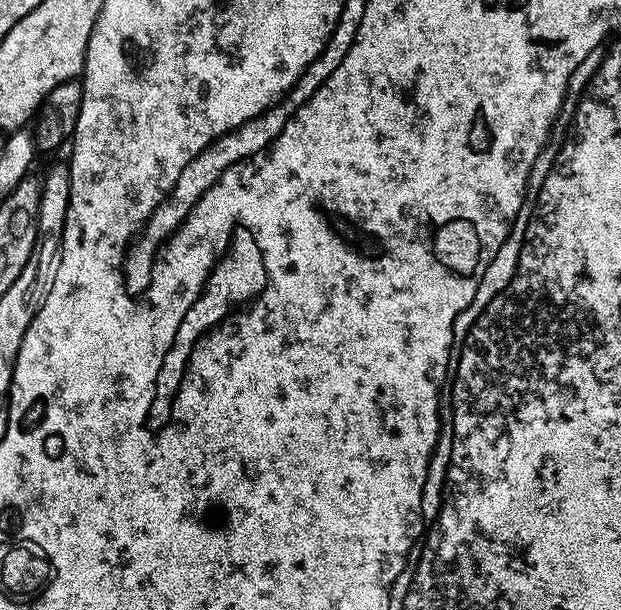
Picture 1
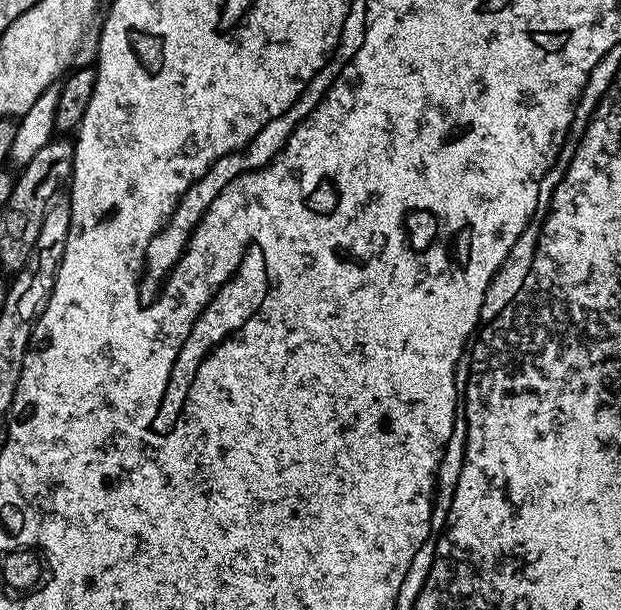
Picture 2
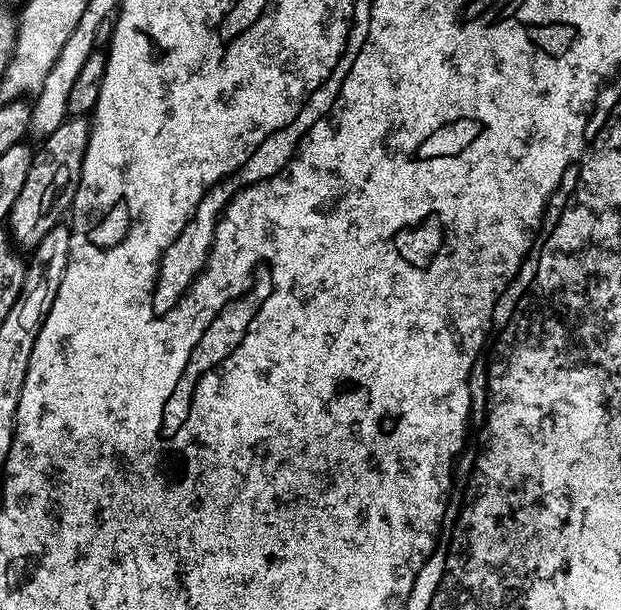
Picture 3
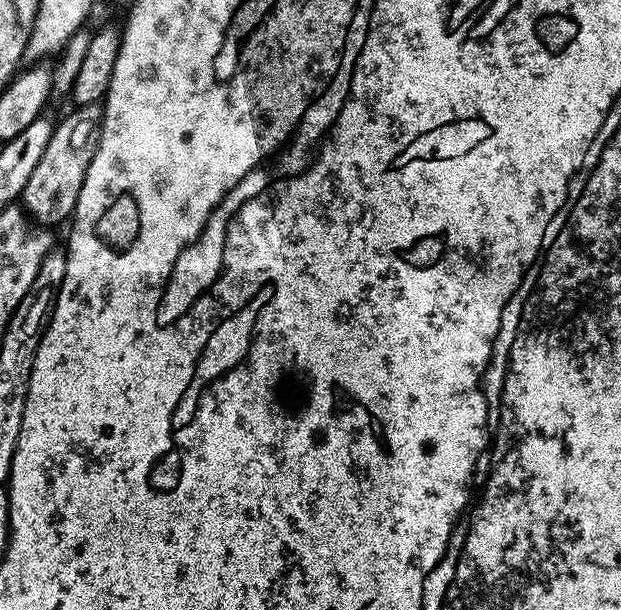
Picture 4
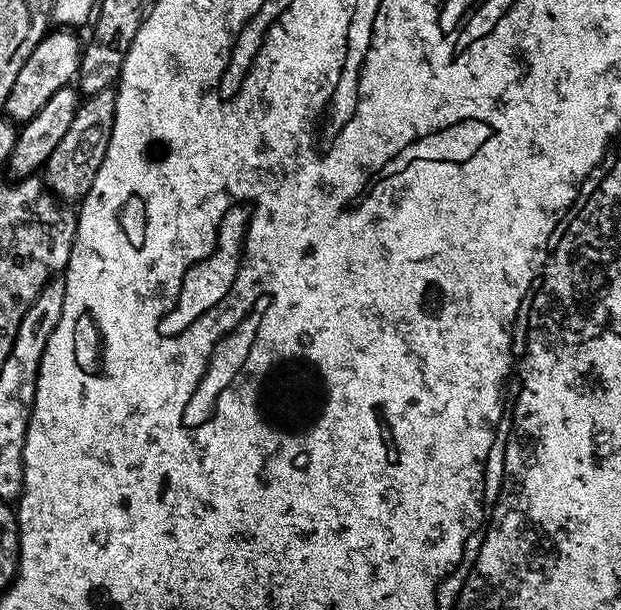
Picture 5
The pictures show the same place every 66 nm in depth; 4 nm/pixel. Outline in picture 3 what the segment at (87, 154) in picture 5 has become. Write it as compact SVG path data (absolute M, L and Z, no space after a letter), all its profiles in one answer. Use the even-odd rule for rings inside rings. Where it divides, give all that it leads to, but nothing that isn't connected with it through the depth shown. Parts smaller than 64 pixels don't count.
M69 115L62 126L54 130L54 134L39 141L40 149L35 149L30 174L26 174L26 183L18 193L6 221L6 231L17 249L36 248L38 242L42 242L42 238L46 238L46 234L61 223L63 216L60 215L71 209L72 199L78 190L82 162L86 158L89 131L90 124L85 117Z

